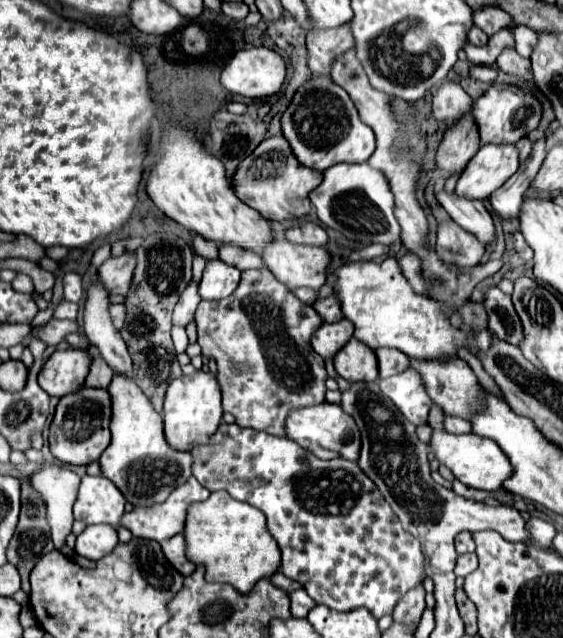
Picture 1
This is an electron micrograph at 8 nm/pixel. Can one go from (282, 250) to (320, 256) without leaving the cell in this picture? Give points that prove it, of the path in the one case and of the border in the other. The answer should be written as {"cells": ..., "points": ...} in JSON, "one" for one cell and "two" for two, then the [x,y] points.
{"cells":"one","points":[[309,262]]}

